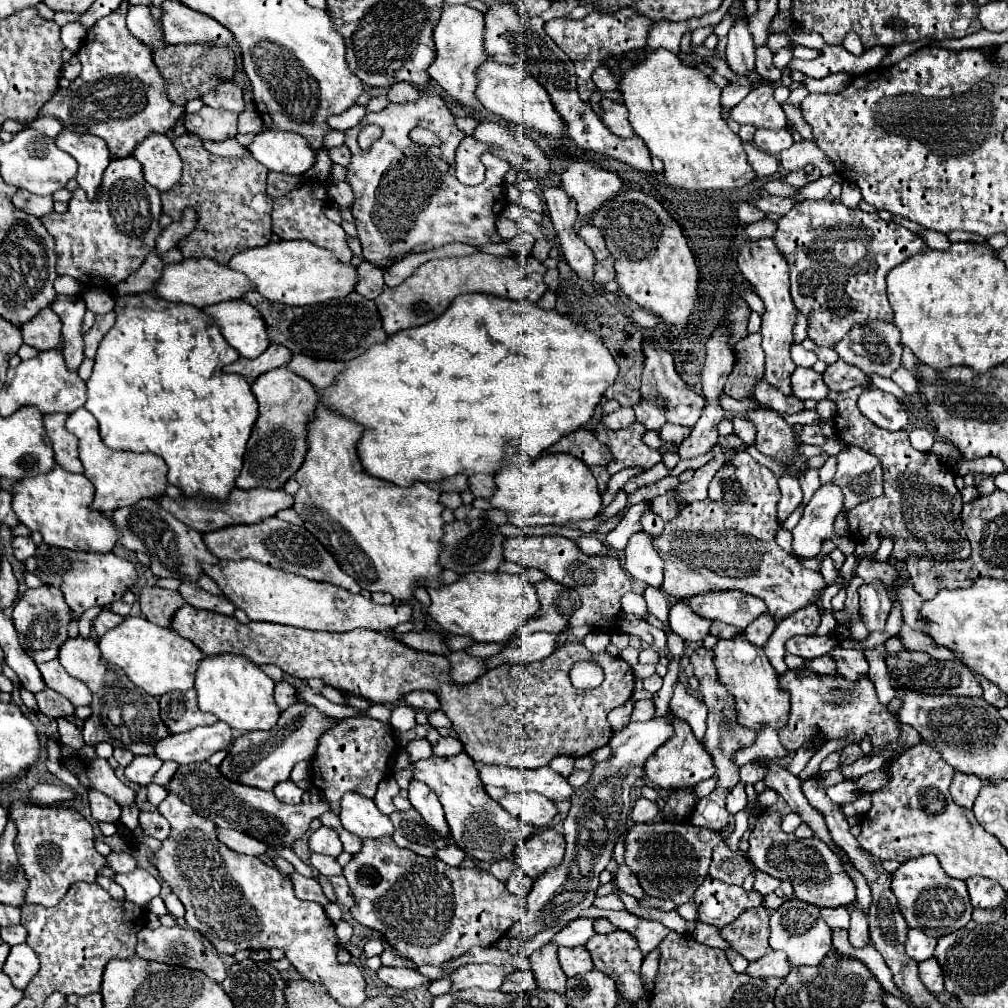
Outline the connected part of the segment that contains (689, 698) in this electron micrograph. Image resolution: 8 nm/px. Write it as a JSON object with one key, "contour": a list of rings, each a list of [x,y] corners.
{"contour":[[[677,681],[675,687],[673,687],[673,697],[669,701],[669,707],[677,717],[685,719],[691,725],[695,737],[699,741],[703,741],[703,737],[705,737],[705,719],[707,719],[705,703],[699,697],[693,697],[691,693],[687,693],[685,685]]]}

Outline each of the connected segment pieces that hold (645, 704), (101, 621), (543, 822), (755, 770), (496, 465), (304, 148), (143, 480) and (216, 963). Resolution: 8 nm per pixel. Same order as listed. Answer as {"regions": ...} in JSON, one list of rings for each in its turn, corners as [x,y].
{"regions":[[[[651,699],[637,701],[633,707],[633,713],[631,713],[631,721],[649,721],[649,719],[653,719],[653,715],[655,715],[655,705]]],[[[105,609],[95,621],[93,621],[93,627],[95,627],[95,631],[97,631],[97,635],[101,637],[101,635],[105,635],[109,629],[113,629],[113,627],[117,627],[119,623],[123,623],[125,621],[125,617],[119,617],[119,615],[115,615],[115,613],[111,613],[109,609]]],[[[539,793],[505,795],[505,797],[499,801],[499,805],[501,805],[507,813],[511,813],[511,815],[523,819],[525,823],[529,823],[529,825],[533,825],[533,827],[537,827],[537,829],[547,827],[547,825],[553,821],[553,817],[557,815],[555,803],[549,801],[547,797],[539,795]]],[[[747,763],[739,769],[739,781],[741,783],[757,783],[763,779],[763,767],[755,767],[755,763]]],[[[467,293],[457,297],[451,303],[451,307],[443,315],[433,319],[431,323],[419,325],[415,329],[399,331],[387,337],[385,343],[379,343],[371,351],[365,351],[361,357],[349,361],[345,371],[337,377],[337,381],[329,389],[325,389],[325,393],[321,395],[321,401],[329,409],[365,427],[365,435],[359,441],[357,451],[369,475],[391,481],[399,487],[409,487],[413,481],[443,481],[457,473],[463,473],[463,475],[491,473],[493,475],[493,473],[499,473],[509,463],[509,459],[519,453],[525,453],[533,459],[539,457],[547,447],[557,443],[563,435],[577,431],[581,425],[585,425],[593,417],[595,407],[601,403],[605,389],[615,383],[617,373],[619,373],[619,367],[613,361],[613,355],[603,345],[603,341],[591,331],[583,329],[583,325],[577,325],[571,319],[559,315],[555,309],[541,309],[539,305],[529,301],[503,299],[503,297],[495,297],[487,293]]],[[[265,129],[249,145],[251,155],[269,171],[303,175],[315,163],[315,151],[297,133]]],[[[77,409],[67,417],[67,429],[79,439],[79,459],[85,467],[87,479],[95,485],[93,509],[101,513],[111,513],[115,509],[137,503],[139,499],[151,499],[165,493],[167,487],[167,465],[161,457],[153,453],[133,453],[109,449],[99,435],[99,425],[87,409]]],[[[163,925],[157,927],[157,929],[145,927],[143,931],[139,931],[137,955],[141,959],[147,959],[147,961],[157,961],[157,963],[173,965],[173,967],[187,967],[187,969],[203,971],[207,977],[211,977],[217,983],[221,983],[225,979],[225,973],[227,973],[221,957],[213,949],[207,949],[205,943],[203,943],[203,937],[199,933],[195,933],[193,929],[163,927]]]]}

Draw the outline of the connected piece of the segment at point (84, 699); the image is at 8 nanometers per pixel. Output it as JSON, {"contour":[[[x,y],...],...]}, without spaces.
{"contour":[[[57,659],[41,663],[39,671],[45,679],[45,685],[49,689],[55,689],[65,699],[69,699],[73,703],[73,707],[81,707],[81,705],[91,703],[91,691],[81,681],[71,677]]]}

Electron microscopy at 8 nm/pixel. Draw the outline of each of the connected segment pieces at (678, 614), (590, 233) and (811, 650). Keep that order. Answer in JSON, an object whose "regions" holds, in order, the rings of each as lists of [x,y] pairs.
{"regions":[[[[681,599],[681,601],[677,601],[669,607],[669,625],[685,641],[697,643],[709,633],[711,621],[693,613],[691,607],[689,607],[689,601]]],[[[583,223],[581,229],[579,229],[579,237],[581,237],[581,239],[585,241],[585,245],[595,253],[595,259],[597,259],[597,261],[611,257],[609,249],[605,247],[605,239],[603,239],[601,231],[599,231],[595,225]]],[[[797,635],[797,637],[791,637],[785,643],[785,649],[791,655],[803,657],[803,659],[813,659],[813,657],[827,655],[835,645],[837,645],[837,641],[831,635],[825,635],[825,637],[811,637],[811,635],[805,637],[805,635]]]]}

